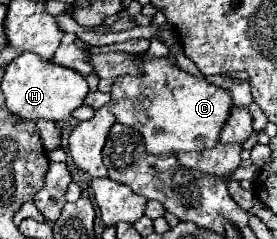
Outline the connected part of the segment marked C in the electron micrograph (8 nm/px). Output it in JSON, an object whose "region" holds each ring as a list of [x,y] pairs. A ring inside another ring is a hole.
{"region":[[[138,53],[136,57],[140,57],[140,69],[144,73],[114,79],[110,91],[110,111],[116,121],[138,131],[146,151],[156,157],[216,147],[218,135],[232,113],[232,91],[186,73],[170,57],[152,57],[148,53]]]}

